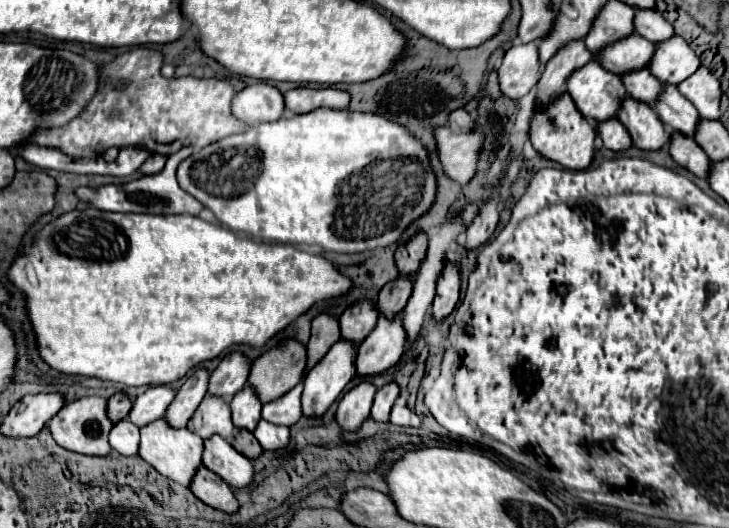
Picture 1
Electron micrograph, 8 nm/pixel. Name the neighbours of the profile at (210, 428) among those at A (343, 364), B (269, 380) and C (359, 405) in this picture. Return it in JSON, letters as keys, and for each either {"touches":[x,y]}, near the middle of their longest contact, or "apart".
{"A":"apart","B":"apart","C":"apart"}

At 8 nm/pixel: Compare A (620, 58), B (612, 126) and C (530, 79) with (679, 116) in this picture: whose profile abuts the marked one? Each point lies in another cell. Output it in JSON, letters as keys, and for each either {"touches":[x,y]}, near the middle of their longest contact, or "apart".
{"A":"apart","B":"apart","C":"apart"}

